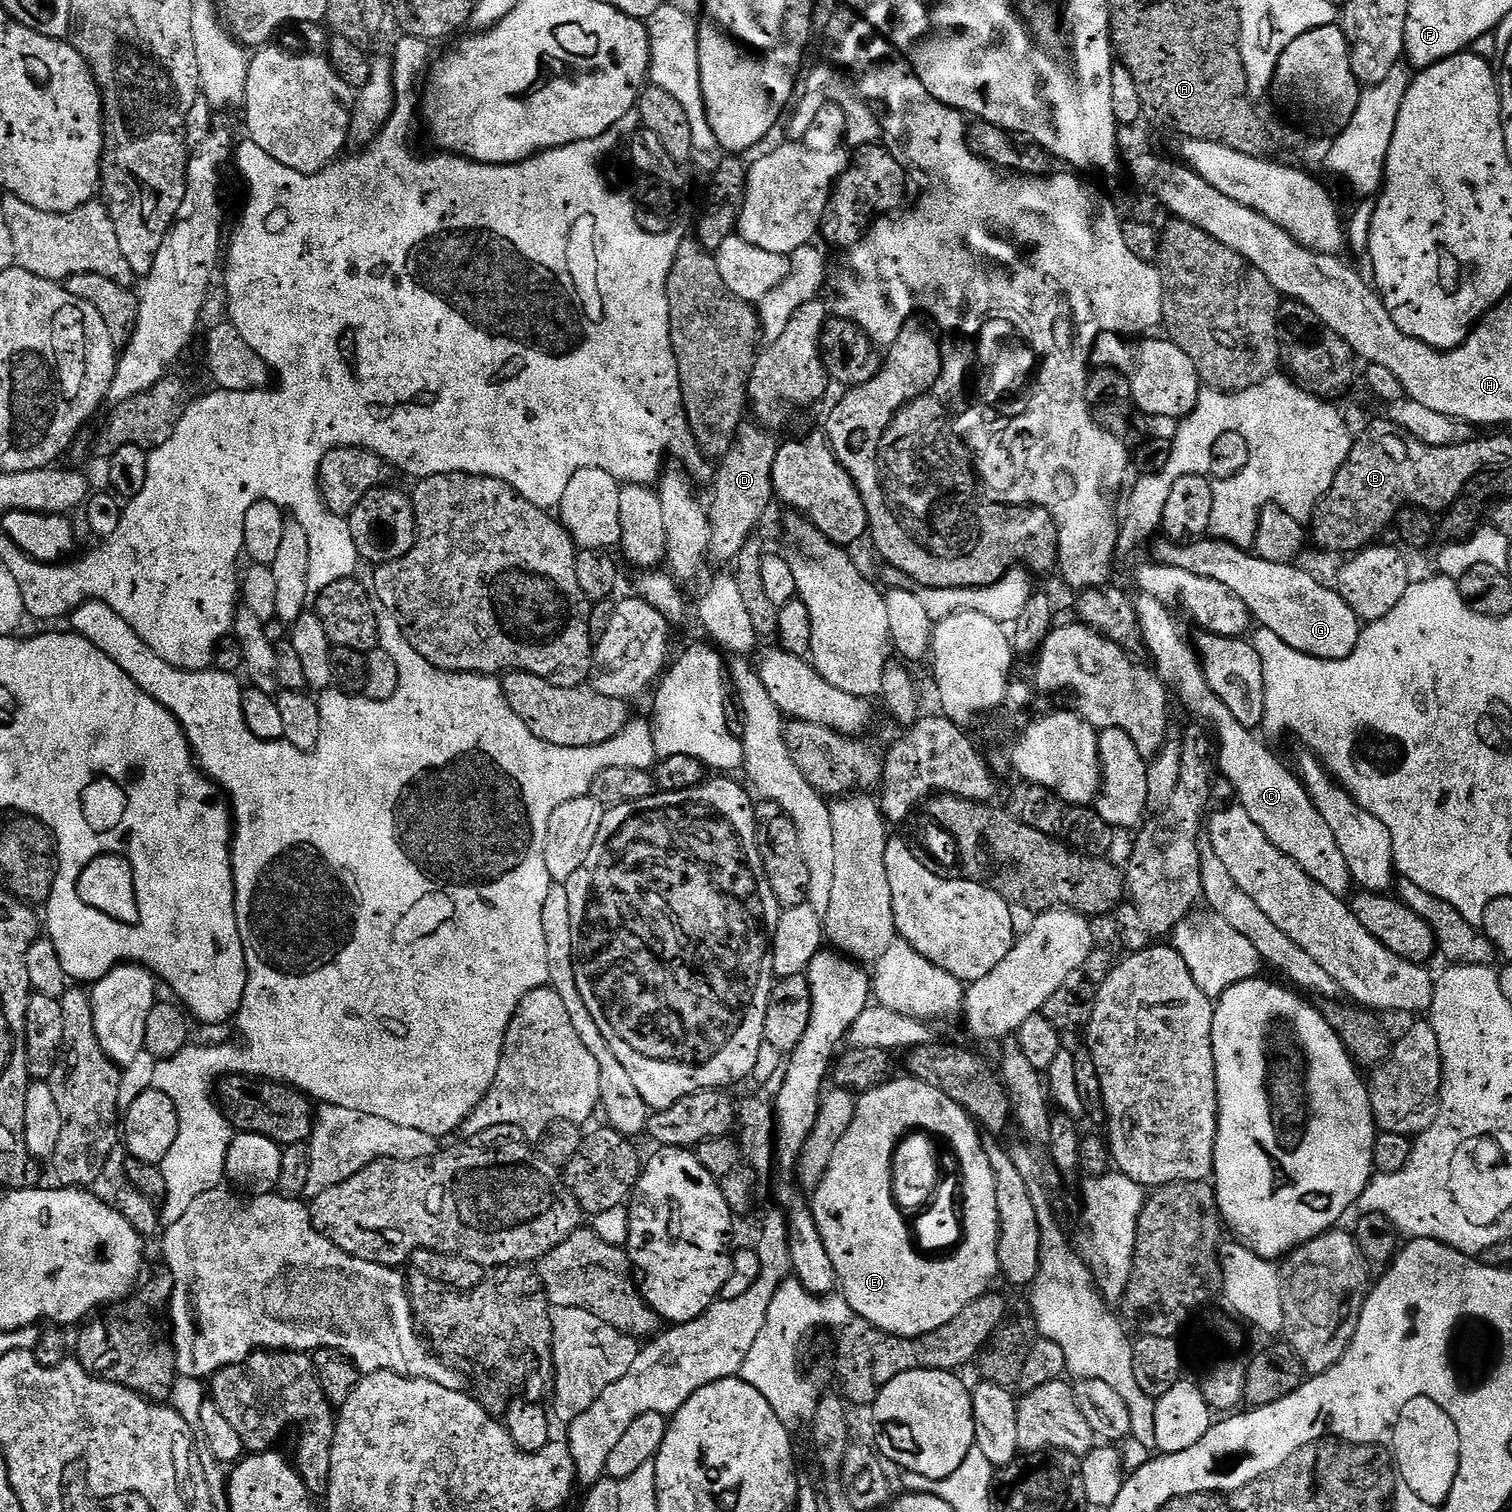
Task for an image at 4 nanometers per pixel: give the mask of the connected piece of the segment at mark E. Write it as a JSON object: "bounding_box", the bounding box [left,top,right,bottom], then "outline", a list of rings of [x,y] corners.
{"bounding_box":[810,1079,1001,1336],"outline":[[[903,1079],[892,1080],[889,1084],[881,1082],[857,1099],[854,1122],[850,1122],[850,1130],[842,1134],[842,1142],[838,1142],[838,1150],[834,1150],[834,1158],[830,1158],[830,1166],[822,1182],[811,1193],[810,1207],[814,1222],[822,1234],[822,1242],[826,1242],[826,1254],[830,1254],[830,1262],[834,1262],[839,1291],[844,1291],[849,1306],[856,1311],[853,1313],[859,1319],[895,1336],[921,1336],[958,1318],[958,1314],[962,1314],[970,1302],[985,1295],[993,1287],[992,1279],[1001,1275],[998,1262],[999,1234],[996,1230],[984,1232],[984,1219],[988,1214],[990,1216],[990,1206],[995,1202],[994,1171],[987,1160],[981,1133],[976,1133],[977,1125],[973,1118],[950,1097],[942,1094],[942,1090],[926,1086],[926,1082],[921,1080]]]}

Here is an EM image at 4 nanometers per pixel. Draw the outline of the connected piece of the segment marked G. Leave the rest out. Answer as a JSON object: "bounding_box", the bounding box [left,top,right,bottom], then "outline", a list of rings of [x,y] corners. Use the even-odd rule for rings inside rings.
{"bounding_box":[1151,538,1362,661],"outline":[[[1167,538],[1152,548],[1151,559],[1158,564],[1174,566],[1198,574],[1198,578],[1214,578],[1222,582],[1252,611],[1253,621],[1266,630],[1274,630],[1286,646],[1319,660],[1340,661],[1349,657],[1357,646],[1362,622],[1354,610],[1333,587],[1315,580],[1308,572],[1296,568],[1295,563],[1266,562],[1251,551],[1215,538],[1197,538],[1191,542],[1177,542]]]}

